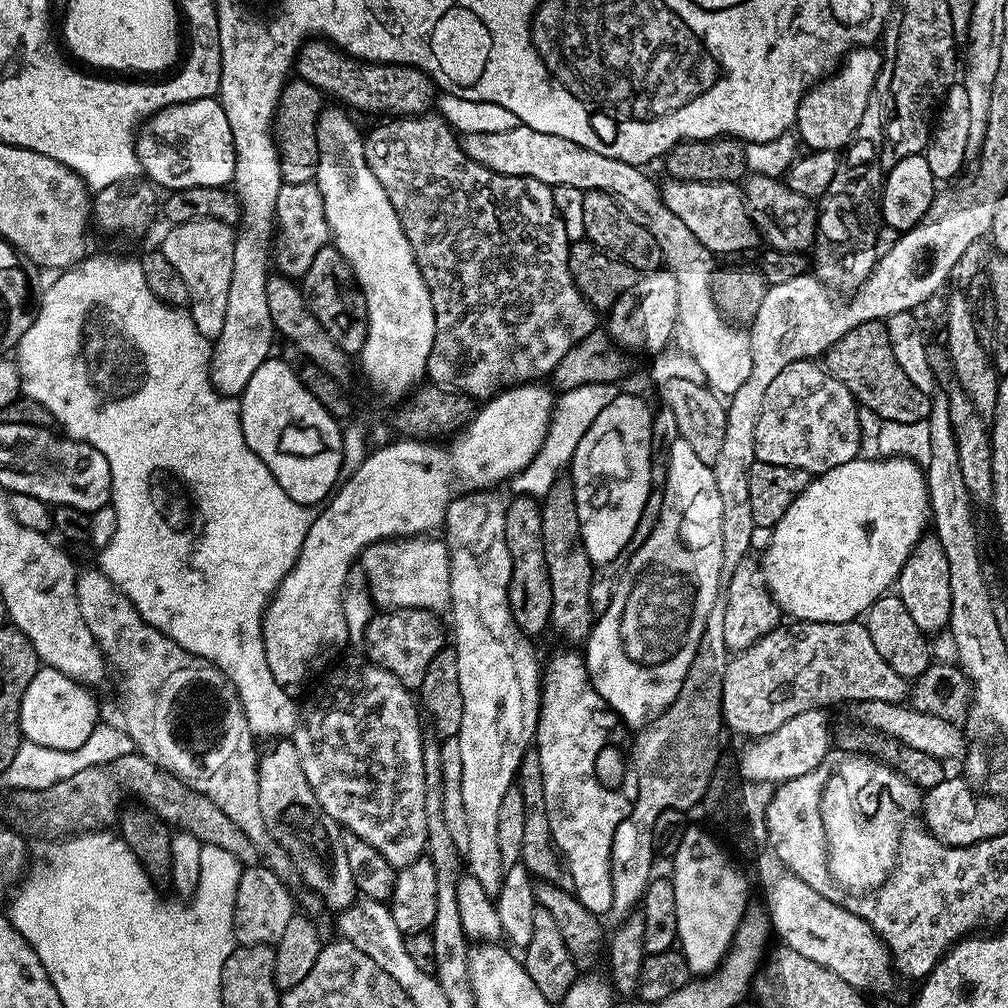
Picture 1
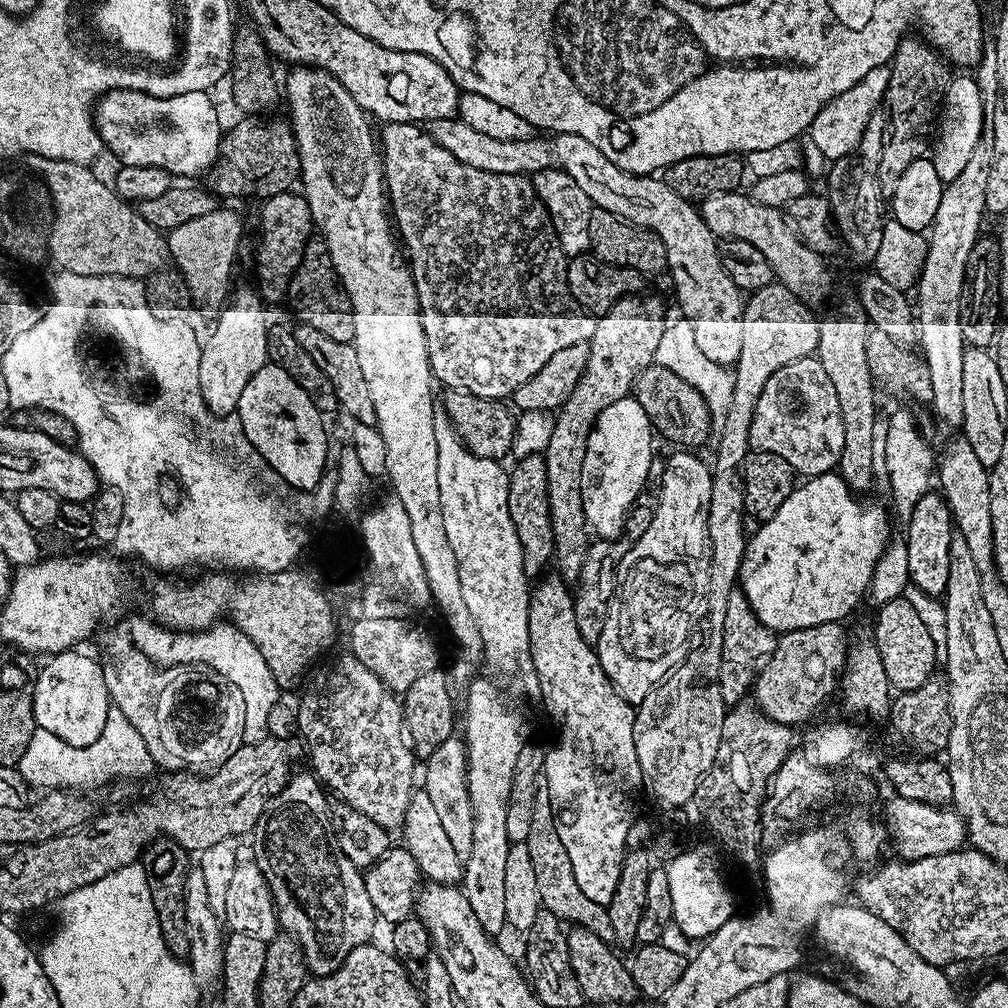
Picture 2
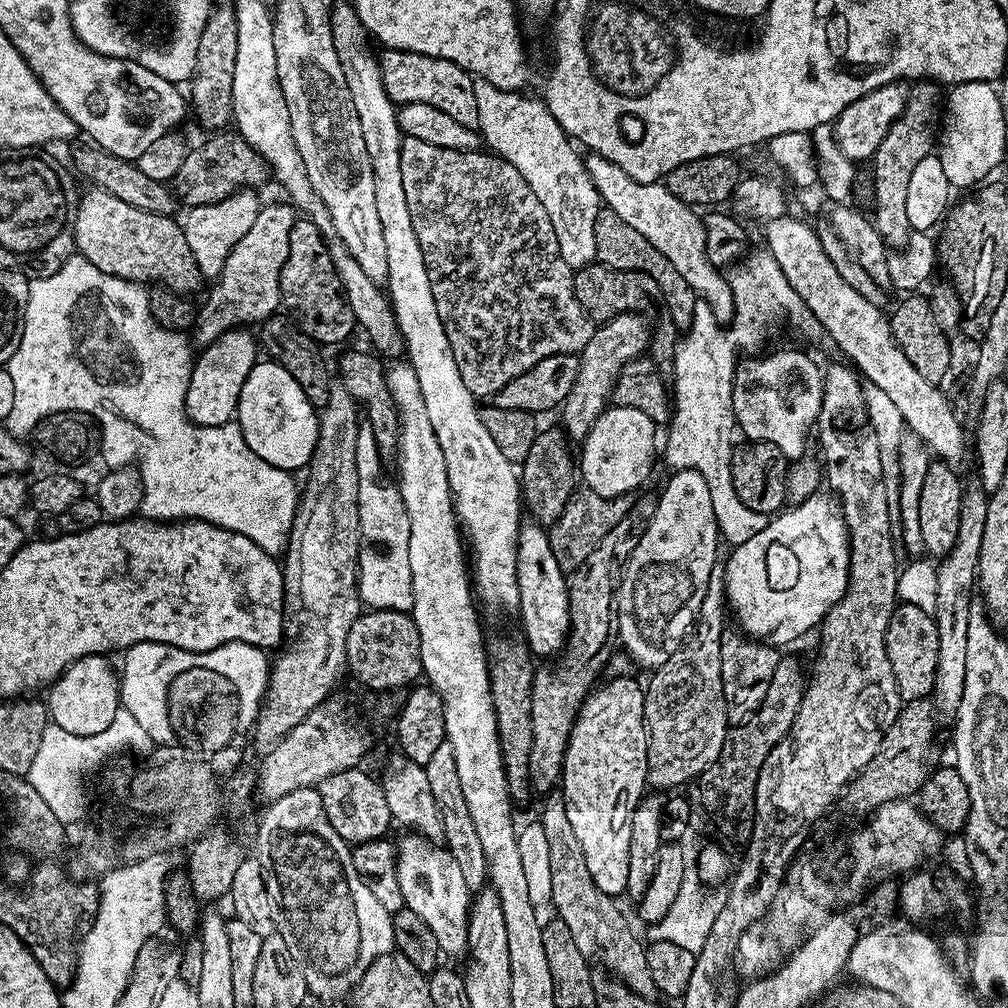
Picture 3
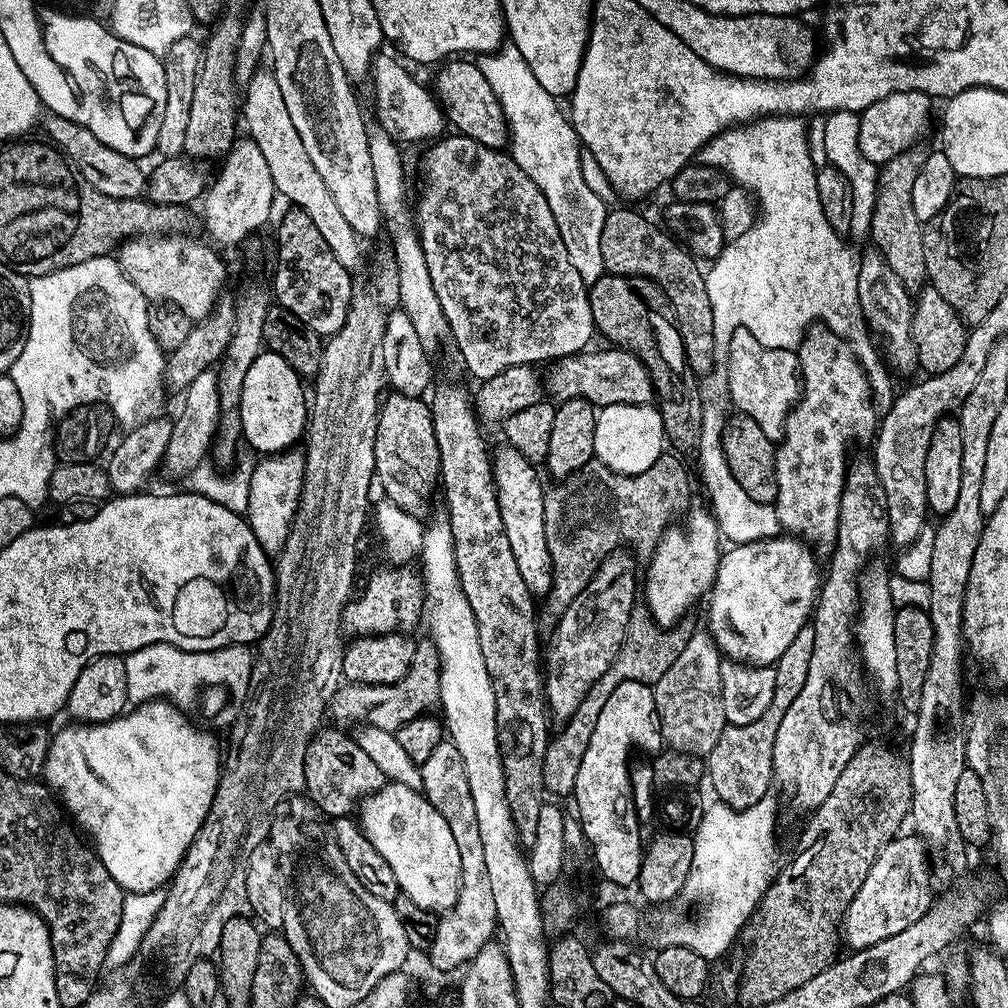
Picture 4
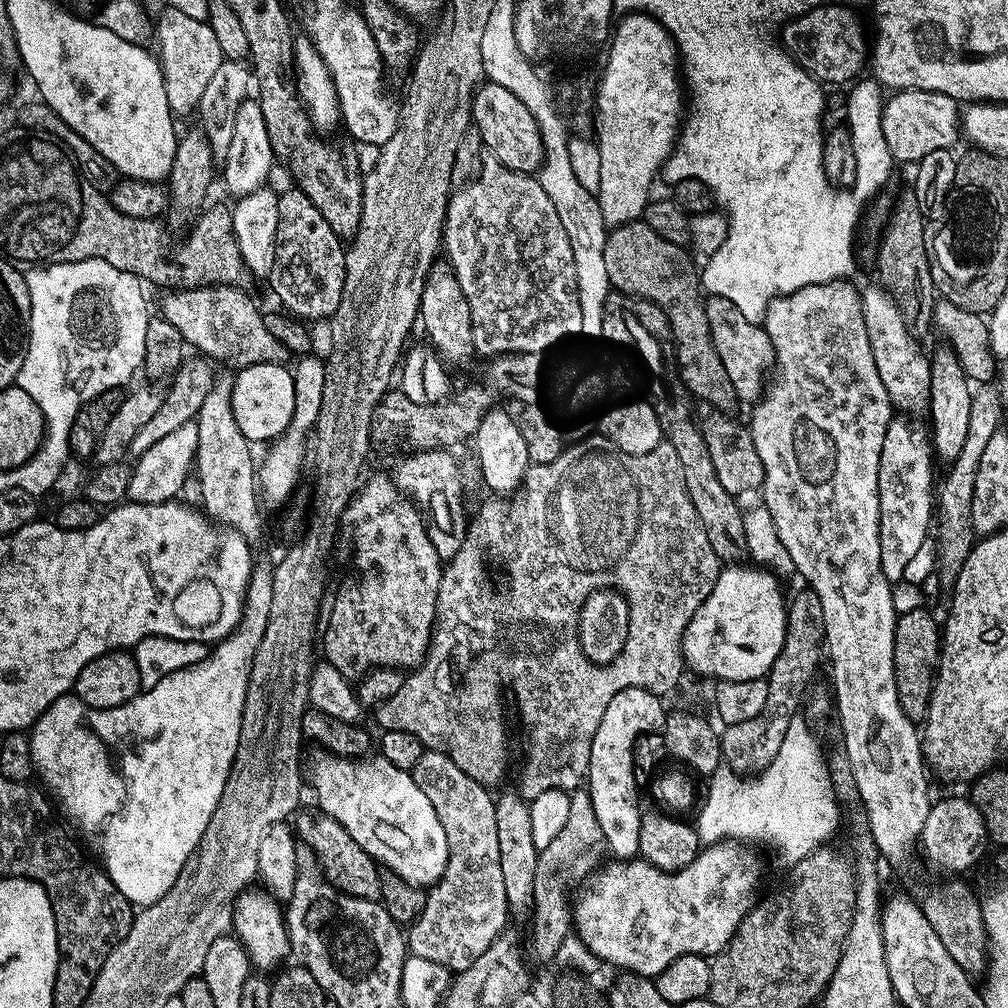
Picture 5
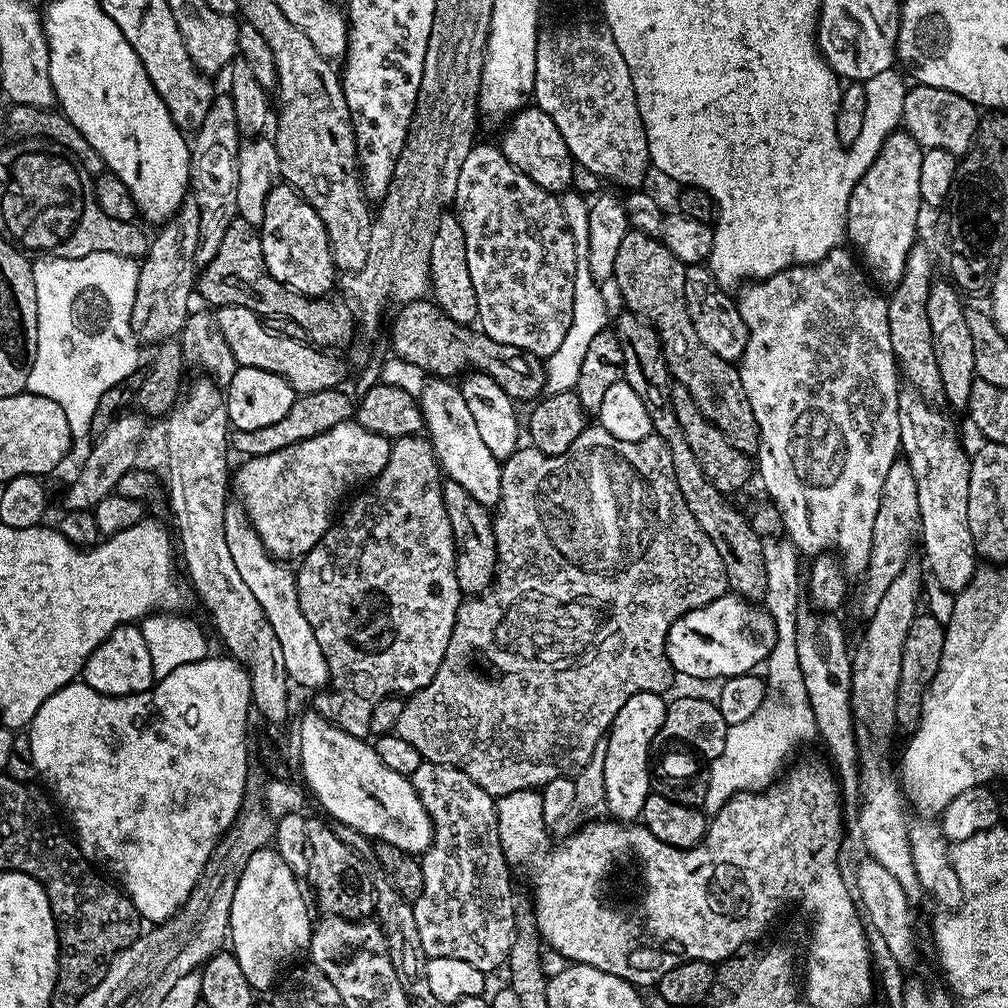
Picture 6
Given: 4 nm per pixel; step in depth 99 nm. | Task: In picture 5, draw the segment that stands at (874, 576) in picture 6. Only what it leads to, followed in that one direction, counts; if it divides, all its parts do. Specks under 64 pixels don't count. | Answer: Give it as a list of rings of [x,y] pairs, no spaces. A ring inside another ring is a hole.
[[[893,418],[882,442],[882,458],[878,474],[880,499],[880,545],[882,571],[890,582],[903,581],[906,566],[914,562],[918,550],[926,546],[924,540],[934,524],[934,488],[932,492],[932,460],[934,452],[930,440],[911,424],[908,418]]]

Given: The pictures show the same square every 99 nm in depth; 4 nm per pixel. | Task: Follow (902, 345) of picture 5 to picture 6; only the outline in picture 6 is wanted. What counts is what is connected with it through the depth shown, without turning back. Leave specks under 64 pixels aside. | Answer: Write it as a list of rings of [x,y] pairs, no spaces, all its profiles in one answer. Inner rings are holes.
[[[901,387],[898,394],[898,426],[900,427],[900,447],[903,459],[914,470],[914,482],[918,486],[918,510],[920,511],[919,539],[924,540],[924,556],[932,576],[949,594],[963,590],[970,583],[978,567],[978,557],[974,538],[970,534],[970,466],[969,453],[964,453],[960,436],[948,416],[943,416],[936,408],[931,408],[929,397],[923,396],[917,388]]]

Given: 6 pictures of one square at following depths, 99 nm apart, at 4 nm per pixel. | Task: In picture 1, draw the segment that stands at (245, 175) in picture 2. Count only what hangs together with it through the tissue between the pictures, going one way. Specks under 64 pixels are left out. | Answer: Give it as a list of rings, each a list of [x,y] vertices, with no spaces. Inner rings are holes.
[[[292,78],[285,83],[280,95],[280,104],[276,107],[274,135],[276,147],[280,149],[280,169],[284,183],[313,182],[318,174],[318,138],[316,137],[316,119],[325,107],[325,97],[310,82]]]

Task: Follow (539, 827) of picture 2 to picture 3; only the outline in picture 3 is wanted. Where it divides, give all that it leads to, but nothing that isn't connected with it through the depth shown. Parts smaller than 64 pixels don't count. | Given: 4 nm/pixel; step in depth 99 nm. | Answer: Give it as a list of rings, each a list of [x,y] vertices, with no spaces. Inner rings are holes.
[[[553,790],[547,793],[545,800],[548,801],[544,804],[544,813],[538,816],[538,823],[542,830],[546,830],[546,843],[550,846],[551,907],[556,908],[555,915],[566,922],[578,950],[582,950],[587,960],[593,965],[602,965],[603,971],[622,981],[634,994],[656,1000],[658,993],[654,977],[650,975],[650,965],[646,962],[645,941],[640,941],[632,933],[627,918],[616,905],[617,901],[594,886],[594,878],[590,878],[590,870],[586,870],[586,854],[582,854],[582,845],[574,835],[570,818],[566,818],[563,795]]]

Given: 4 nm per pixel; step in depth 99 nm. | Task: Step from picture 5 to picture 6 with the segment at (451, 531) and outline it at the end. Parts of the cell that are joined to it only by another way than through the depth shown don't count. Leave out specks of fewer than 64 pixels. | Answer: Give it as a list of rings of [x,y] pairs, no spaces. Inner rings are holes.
[[[460,484],[444,486],[444,504],[452,519],[452,537],[458,542],[456,549],[456,577],[461,593],[483,594],[491,589],[496,578],[496,536],[492,532],[493,517],[485,505],[479,504]]]

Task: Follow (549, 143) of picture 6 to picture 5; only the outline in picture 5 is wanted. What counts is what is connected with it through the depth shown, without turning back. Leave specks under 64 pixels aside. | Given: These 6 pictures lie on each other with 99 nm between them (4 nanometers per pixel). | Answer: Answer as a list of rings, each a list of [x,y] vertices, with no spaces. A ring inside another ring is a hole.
[[[484,82],[472,96],[472,124],[480,131],[480,140],[500,164],[515,172],[535,173],[544,163],[544,138],[525,102],[504,86]]]

